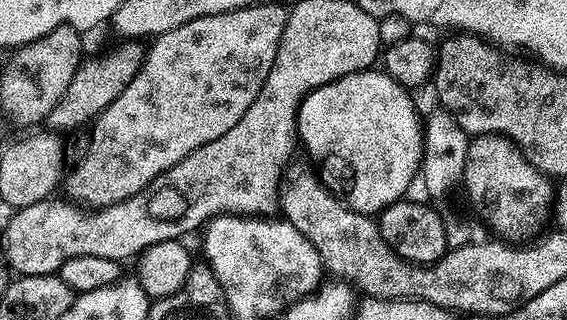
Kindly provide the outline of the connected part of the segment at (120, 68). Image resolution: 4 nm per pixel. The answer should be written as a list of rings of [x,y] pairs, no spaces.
[[[136,39],[125,40],[122,44],[124,45],[106,57],[92,61],[85,60],[80,64],[74,79],[70,79],[70,87],[66,87],[62,99],[58,99],[54,111],[50,111],[50,115],[46,119],[47,128],[52,133],[62,135],[62,133],[70,132],[71,129],[82,128],[81,130],[83,130],[85,126],[96,120],[96,116],[103,109],[110,107],[110,103],[114,103],[114,99],[118,99],[118,95],[122,95],[122,91],[126,91],[126,87],[132,82],[134,75],[138,75],[138,71],[142,67],[146,49]]]

